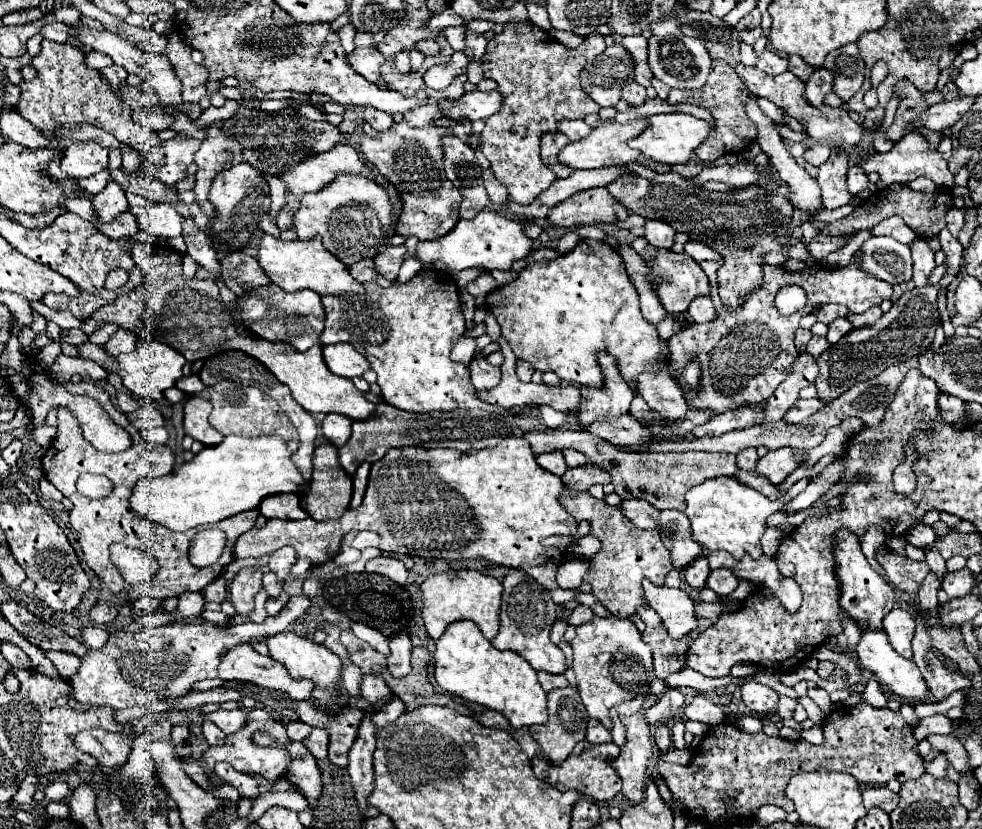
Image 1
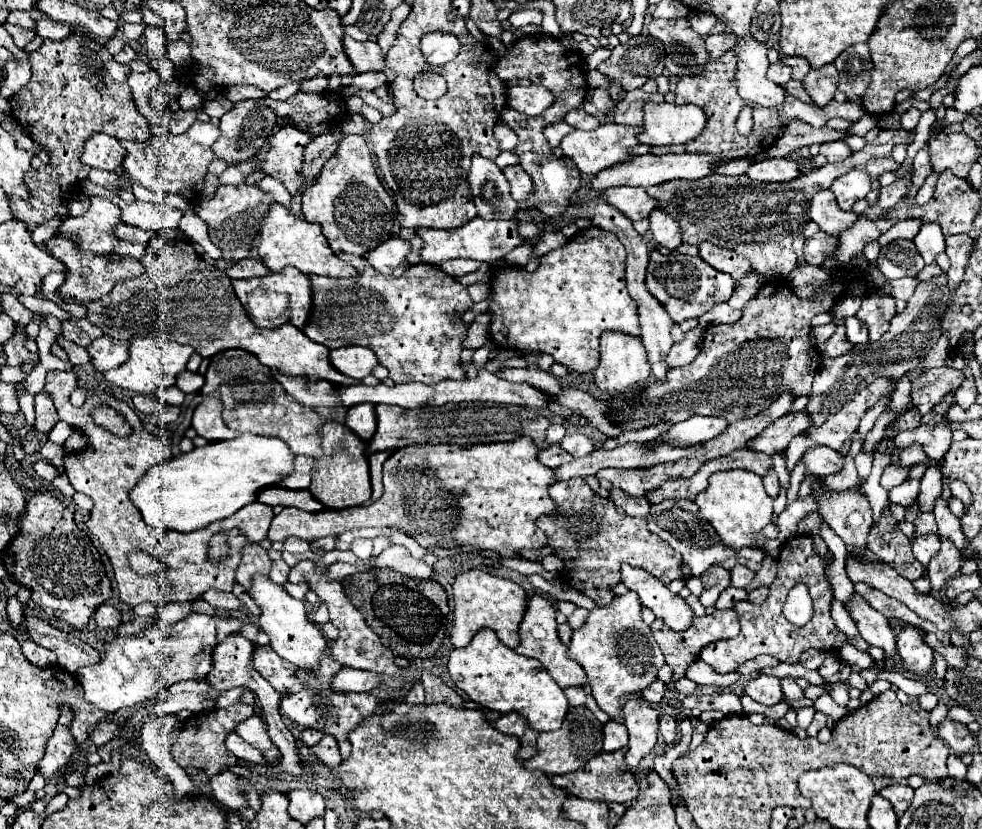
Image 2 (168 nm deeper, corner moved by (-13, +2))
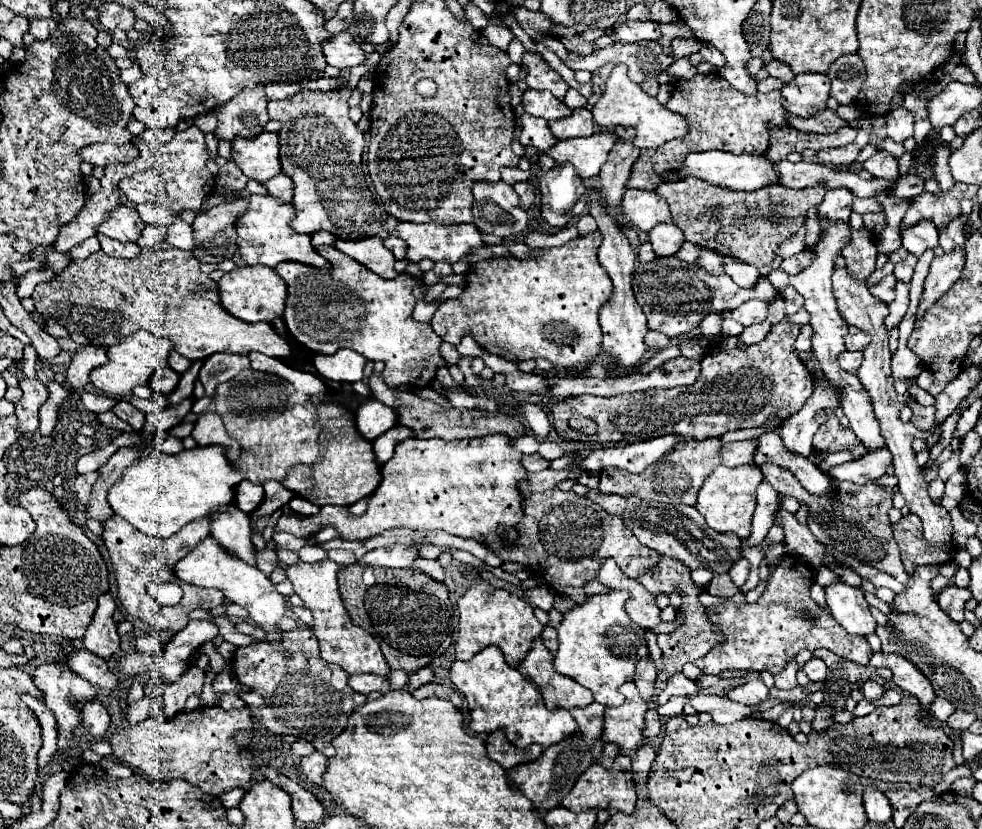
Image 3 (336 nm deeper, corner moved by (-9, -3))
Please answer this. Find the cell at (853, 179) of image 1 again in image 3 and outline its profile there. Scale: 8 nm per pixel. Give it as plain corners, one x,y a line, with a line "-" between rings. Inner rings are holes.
877,152
869,160
865,160
863,168
869,174
873,174
875,178
883,178
883,180
897,180
897,176
899,176
899,172
897,172
897,158
887,154
887,152

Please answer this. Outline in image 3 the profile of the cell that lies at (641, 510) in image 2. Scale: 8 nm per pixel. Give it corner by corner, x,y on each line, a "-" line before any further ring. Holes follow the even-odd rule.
597,494
595,496
595,502
603,508
603,510
607,510
609,514
615,514
615,516
621,516
623,512
625,512
625,498
621,498
621,496
615,496
615,494

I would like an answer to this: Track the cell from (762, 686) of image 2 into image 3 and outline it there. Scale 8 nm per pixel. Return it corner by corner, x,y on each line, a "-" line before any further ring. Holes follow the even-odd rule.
755,678
747,684
741,684
737,688
733,688
727,694
731,700
739,702
739,704
747,704
747,706
759,706
761,702
765,702
769,698
769,688
763,684
761,678

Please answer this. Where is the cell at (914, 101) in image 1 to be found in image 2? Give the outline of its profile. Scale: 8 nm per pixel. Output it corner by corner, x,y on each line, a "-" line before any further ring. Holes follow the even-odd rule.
915,107
907,109
907,111
901,115
901,127
903,127
905,131
913,131
913,129
917,127
919,117
921,117
921,111
917,111

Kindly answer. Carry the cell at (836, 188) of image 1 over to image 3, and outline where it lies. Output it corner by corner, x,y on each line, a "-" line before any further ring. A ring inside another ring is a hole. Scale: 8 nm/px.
847,188
827,190
823,202
819,204
819,214
829,220
849,220
853,198
855,196

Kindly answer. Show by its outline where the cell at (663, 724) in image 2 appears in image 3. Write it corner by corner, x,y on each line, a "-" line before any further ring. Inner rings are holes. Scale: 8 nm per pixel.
649,710
645,714
645,736
647,738
657,738
661,734
661,728
663,728
663,722
659,718
659,714
655,710

